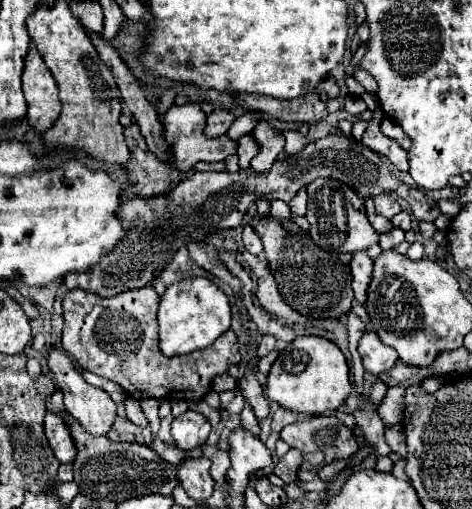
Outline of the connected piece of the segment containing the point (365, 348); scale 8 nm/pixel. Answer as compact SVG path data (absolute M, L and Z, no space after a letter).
M366 330L364 336L360 338L358 352L362 356L364 368L372 374L380 374L380 372L390 370L398 360L398 354L394 352L394 348L382 344L382 340L378 340L378 334L372 330Z

